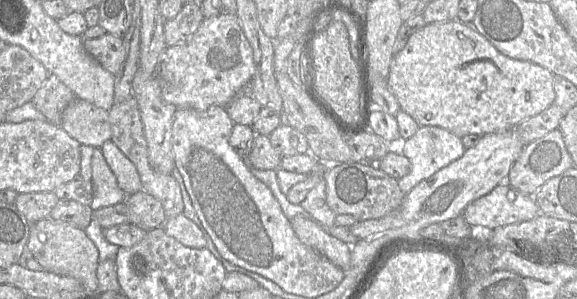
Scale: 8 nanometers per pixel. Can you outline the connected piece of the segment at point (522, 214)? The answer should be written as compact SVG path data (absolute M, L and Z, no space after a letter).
M497 185L490 193L466 206L462 216L471 226L489 229L529 221L540 214L533 195L511 185Z

